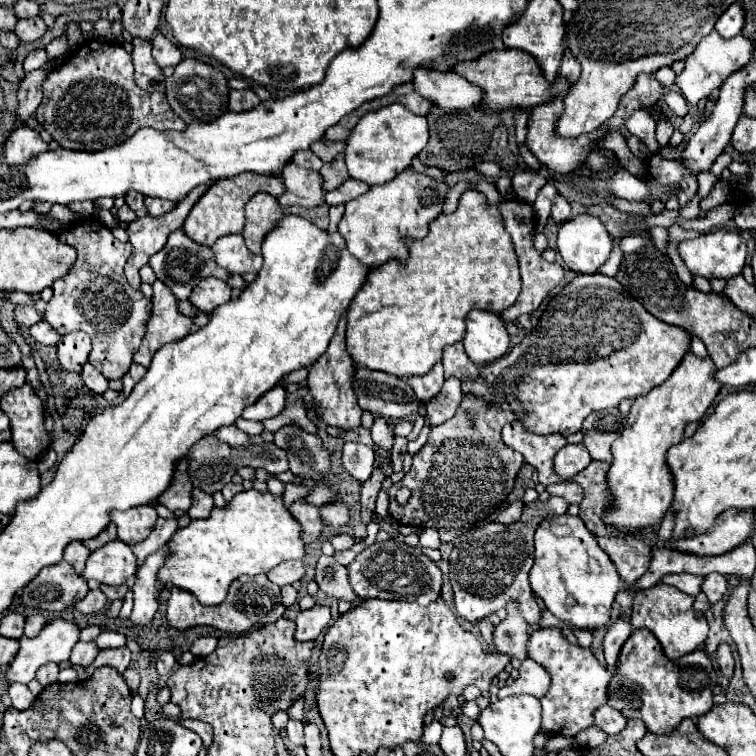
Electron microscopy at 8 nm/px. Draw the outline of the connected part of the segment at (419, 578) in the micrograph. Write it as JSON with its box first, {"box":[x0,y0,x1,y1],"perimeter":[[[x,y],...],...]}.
{"box":[348,540,442,606],"perimeter":[[[386,540],[376,542],[362,550],[356,560],[348,566],[350,584],[354,592],[366,600],[366,598],[382,598],[382,600],[400,600],[400,602],[418,602],[428,606],[430,602],[436,602],[440,598],[442,590],[442,570],[432,562],[428,556],[422,554],[420,548],[412,548],[404,544],[402,540]]]}

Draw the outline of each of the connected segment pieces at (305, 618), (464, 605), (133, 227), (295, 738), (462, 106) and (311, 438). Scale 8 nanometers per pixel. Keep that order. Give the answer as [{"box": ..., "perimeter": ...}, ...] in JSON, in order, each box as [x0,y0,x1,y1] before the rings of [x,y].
[{"box":[294,606,330,642],"perimeter":[[[314,606],[310,610],[302,610],[296,616],[296,634],[294,638],[298,642],[316,640],[318,634],[330,624],[330,610],[326,606]]]},{"box":[450,496,568,630],"perimeter":[[[552,496],[548,502],[532,502],[524,508],[520,522],[504,526],[498,522],[484,524],[480,530],[472,532],[466,540],[458,542],[450,554],[450,584],[454,590],[456,612],[466,622],[476,624],[490,614],[506,608],[510,600],[518,602],[518,612],[532,630],[540,628],[540,608],[532,596],[528,584],[528,572],[534,562],[534,530],[536,526],[550,516],[560,516],[568,510],[564,498]]]},{"box":[124,184,210,288],"perimeter":[[[210,184],[194,188],[182,202],[176,204],[176,208],[172,212],[168,212],[160,218],[146,216],[146,218],[138,218],[132,224],[128,224],[126,232],[128,232],[128,242],[132,244],[132,256],[128,258],[128,262],[124,266],[124,274],[128,278],[128,284],[132,284],[132,288],[140,288],[138,270],[144,264],[148,264],[152,254],[156,254],[158,250],[164,248],[168,234],[184,224],[194,202],[208,190],[208,186]]]},{"box":[286,718,304,746],"perimeter":[[[292,718],[288,720],[288,724],[286,724],[286,732],[288,732],[290,742],[294,742],[294,744],[298,744],[298,746],[302,746],[302,744],[304,744],[302,728],[304,728],[304,724],[302,724],[302,722],[296,722],[296,720],[292,720]]]},{"box":[414,68,482,110],"perimeter":[[[416,68],[414,88],[424,98],[446,110],[478,110],[482,108],[482,88],[468,82],[456,72],[428,72]]]},{"box":[274,424,330,482],"perimeter":[[[288,424],[274,432],[274,442],[278,444],[278,448],[286,450],[290,470],[296,476],[306,476],[314,482],[326,478],[330,470],[330,458],[326,448],[322,446],[322,440],[316,434]]]}]

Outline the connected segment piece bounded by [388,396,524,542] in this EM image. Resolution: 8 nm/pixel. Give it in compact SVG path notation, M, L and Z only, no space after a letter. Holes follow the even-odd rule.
M464 396L456 416L432 428L428 442L414 454L404 480L390 488L390 516L398 520L398 524L434 528L442 542L452 542L484 522L484 518L506 502L514 488L516 474L524 464L524 458L508 448L500 436L502 426L512 420L512 412L488 408L482 400ZM468 412L474 412L472 422L468 420ZM402 486L412 490L412 498L404 506L394 500L396 490Z

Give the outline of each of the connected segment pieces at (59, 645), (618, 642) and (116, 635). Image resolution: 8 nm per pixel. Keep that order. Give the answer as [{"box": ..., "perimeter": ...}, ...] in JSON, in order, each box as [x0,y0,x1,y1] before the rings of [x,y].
[{"box":[8,618,80,684],"perimeter":[[[64,618],[48,622],[36,638],[20,638],[20,650],[14,662],[8,666],[8,682],[28,684],[36,670],[48,662],[60,664],[70,656],[72,646],[80,638],[80,628]]]},{"box":[604,618,632,666],"perimeter":[[[622,618],[616,620],[616,622],[608,628],[608,632],[606,632],[606,636],[604,636],[604,656],[606,656],[606,662],[608,662],[610,666],[616,666],[620,648],[622,648],[622,644],[628,640],[630,634],[632,634],[632,624],[630,624],[628,620],[622,620]]]},{"box":[95,631,126,648],"perimeter":[[[102,631],[95,639],[98,648],[117,648],[126,645],[126,636],[116,631]]]}]

